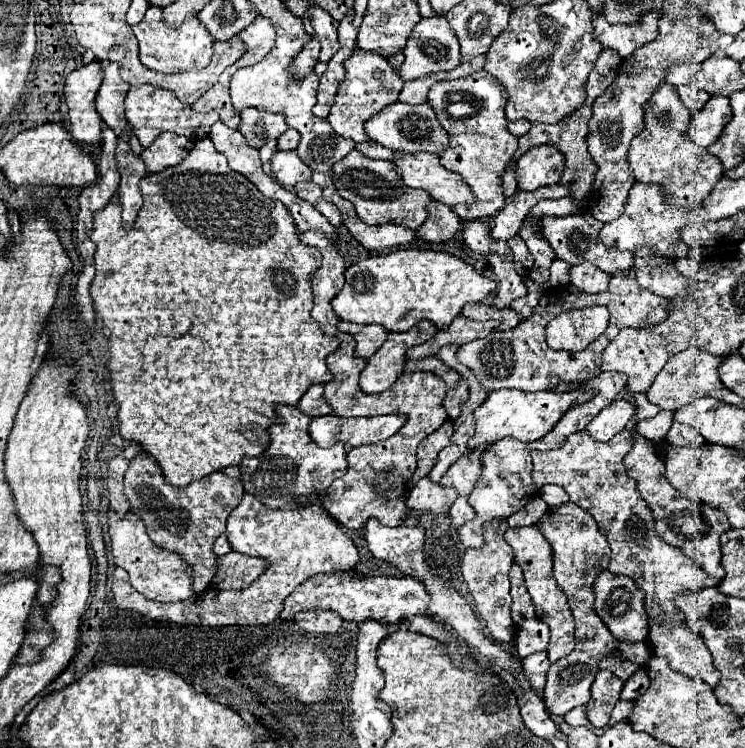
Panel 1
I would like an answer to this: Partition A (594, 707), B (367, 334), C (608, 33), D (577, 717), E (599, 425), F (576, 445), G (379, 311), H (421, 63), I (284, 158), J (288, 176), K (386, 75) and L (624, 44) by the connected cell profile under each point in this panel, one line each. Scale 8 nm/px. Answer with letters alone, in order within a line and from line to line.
A
B
C L
D
E
F
G
H
I J
K

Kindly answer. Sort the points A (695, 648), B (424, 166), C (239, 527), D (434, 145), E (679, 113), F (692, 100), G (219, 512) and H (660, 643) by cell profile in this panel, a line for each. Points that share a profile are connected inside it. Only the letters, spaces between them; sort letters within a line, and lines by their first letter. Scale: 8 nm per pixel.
A H
B
C
D
E
F
G

